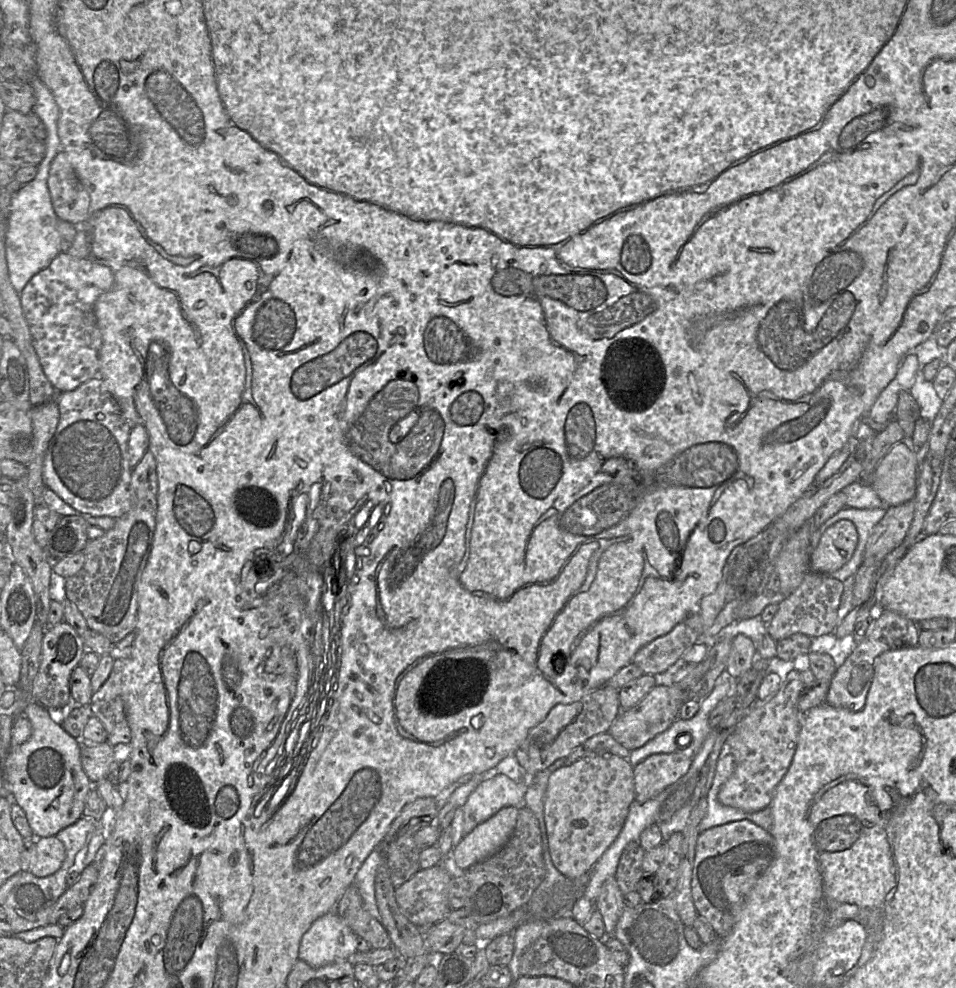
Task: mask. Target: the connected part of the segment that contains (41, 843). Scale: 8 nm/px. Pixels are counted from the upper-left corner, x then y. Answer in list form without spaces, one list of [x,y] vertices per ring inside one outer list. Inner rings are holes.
[[[56,836],[36,838],[28,872],[39,878],[50,876],[60,869],[65,856],[65,847]]]

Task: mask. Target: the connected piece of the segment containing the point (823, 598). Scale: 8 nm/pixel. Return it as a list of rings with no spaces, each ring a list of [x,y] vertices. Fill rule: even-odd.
[[[810,571],[789,597],[778,604],[778,611],[767,624],[770,636],[779,641],[801,633],[810,638],[834,634],[839,624],[839,605],[844,591],[843,583],[828,574]]]

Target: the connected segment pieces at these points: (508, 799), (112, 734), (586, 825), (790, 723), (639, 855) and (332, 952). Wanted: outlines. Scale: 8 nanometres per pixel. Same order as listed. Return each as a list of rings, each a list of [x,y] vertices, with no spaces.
[[[497,774],[490,779],[482,781],[462,806],[464,815],[463,834],[465,836],[468,835],[477,825],[488,820],[502,808],[523,807],[528,786],[529,777],[523,783],[522,781],[514,781],[505,774]]]
[[[114,656],[108,679],[92,694],[88,705],[91,716],[95,716],[103,724],[107,733],[106,742],[112,747],[118,744],[129,744],[132,738],[122,698],[125,658],[127,657]]]
[[[602,755],[581,758],[576,762],[572,763],[571,765],[563,766],[556,769],[550,775],[544,797],[544,820],[552,862],[557,870],[565,877],[569,879],[576,879],[586,873],[589,873],[621,832],[629,812],[629,807],[635,800],[633,771],[634,766],[631,765],[628,759],[622,758],[617,755]]]
[[[797,669],[790,671],[778,693],[770,700],[757,699],[728,736],[720,757],[732,754],[735,769],[718,792],[721,804],[744,812],[757,812],[769,807],[773,793],[786,774],[797,748],[803,719],[797,703],[804,687],[801,672]]]
[[[640,841],[630,842],[623,850],[615,875],[623,895],[637,890],[637,884],[644,876],[642,862],[645,852]]]
[[[335,911],[328,912],[303,934],[299,959],[313,967],[347,959],[357,951],[357,936]]]

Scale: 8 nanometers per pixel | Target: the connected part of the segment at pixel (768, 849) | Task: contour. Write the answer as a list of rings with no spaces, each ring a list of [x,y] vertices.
[[[738,820],[699,832],[691,890],[698,914],[704,917],[719,937],[728,936],[756,882],[776,853],[772,835],[749,820]]]

